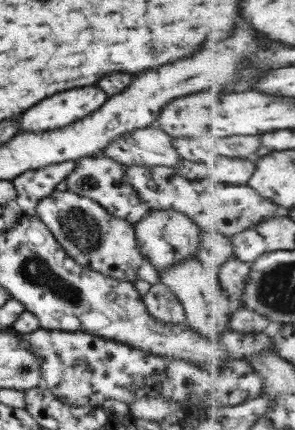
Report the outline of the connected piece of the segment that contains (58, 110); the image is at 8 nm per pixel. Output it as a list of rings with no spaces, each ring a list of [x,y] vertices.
[[[77,87],[57,93],[27,109],[19,119],[21,131],[53,131],[87,117],[105,103],[107,95],[97,87]]]

